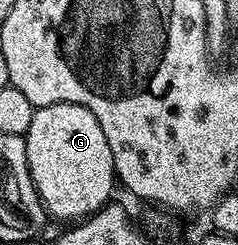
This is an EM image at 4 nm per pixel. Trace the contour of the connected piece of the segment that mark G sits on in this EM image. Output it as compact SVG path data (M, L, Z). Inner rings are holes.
M71 102L39 106L34 111L32 124L24 137L32 184L51 219L59 218L60 221L66 222L62 224L85 220L111 201L110 193L113 192L114 186L116 187L112 148L108 148L104 131L100 128L100 124L96 124L96 116L92 116L88 108Z

